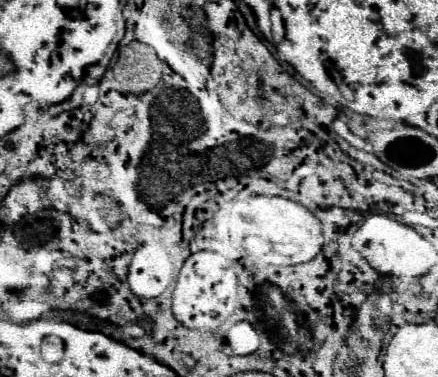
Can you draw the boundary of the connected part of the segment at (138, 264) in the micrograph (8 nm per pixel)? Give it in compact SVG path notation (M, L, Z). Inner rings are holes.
M146 243L136 249L132 263L128 267L128 285L136 297L156 299L172 283L170 259L164 253L164 247L158 243Z

